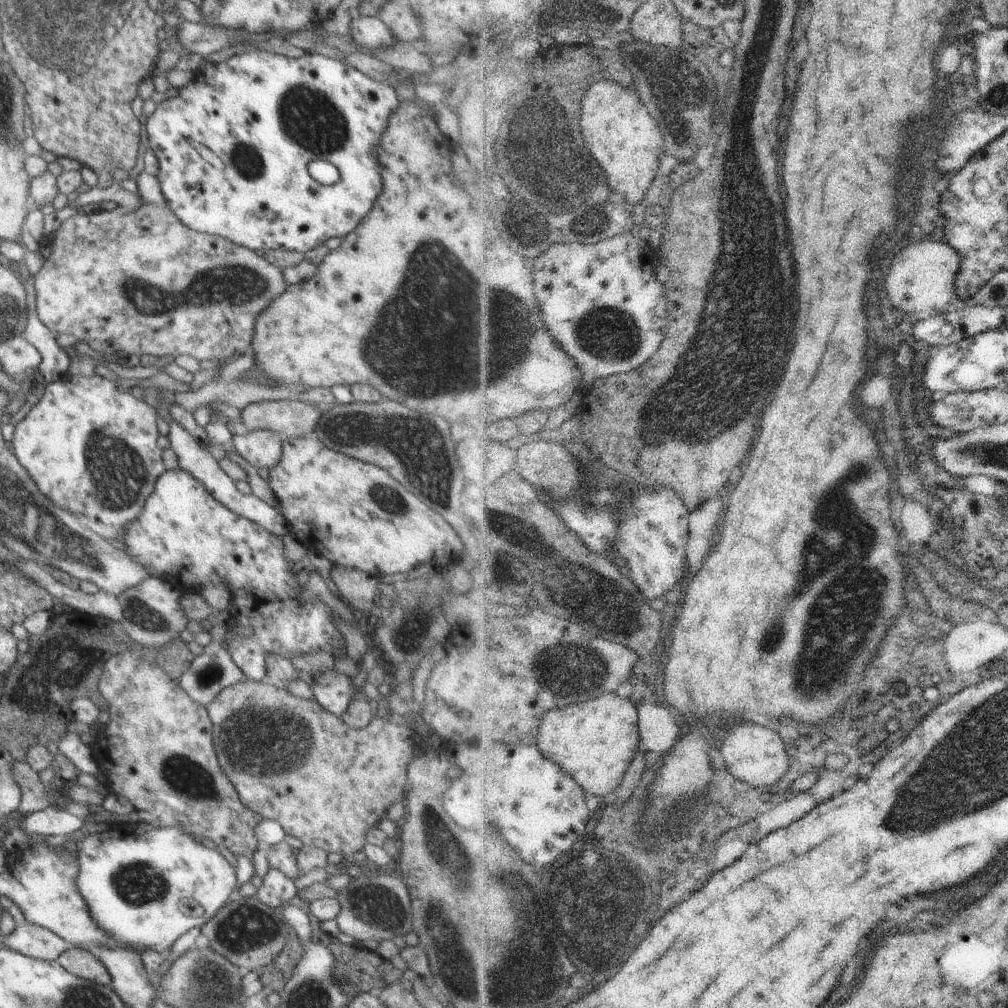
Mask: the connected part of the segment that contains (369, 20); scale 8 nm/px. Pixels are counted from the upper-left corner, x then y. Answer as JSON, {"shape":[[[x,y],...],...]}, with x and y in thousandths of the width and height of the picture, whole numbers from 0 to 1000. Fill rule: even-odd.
{"shape":[[[375,16],[349,19],[346,27],[346,34],[359,47],[374,49],[392,43],[390,32]]]}

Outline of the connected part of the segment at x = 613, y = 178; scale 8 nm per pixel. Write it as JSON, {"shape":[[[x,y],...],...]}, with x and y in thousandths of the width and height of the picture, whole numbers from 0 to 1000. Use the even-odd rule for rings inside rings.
{"shape":[[[607,78],[589,82],[578,99],[576,125],[581,145],[600,167],[606,188],[624,203],[635,202],[653,175],[661,138],[656,123],[644,110],[632,84],[622,86]]]}

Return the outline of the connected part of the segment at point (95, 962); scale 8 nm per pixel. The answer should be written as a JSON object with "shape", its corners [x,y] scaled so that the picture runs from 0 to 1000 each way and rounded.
{"shape":[[[72,941],[63,944],[57,952],[69,966],[109,978],[110,968],[101,953],[87,941]]]}

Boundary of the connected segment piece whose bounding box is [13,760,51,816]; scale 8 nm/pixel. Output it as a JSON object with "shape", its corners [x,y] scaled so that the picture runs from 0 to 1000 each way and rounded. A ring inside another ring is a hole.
{"shape":[[[15,754],[13,767],[23,784],[23,791],[17,804],[19,808],[28,810],[51,799],[50,791],[47,789],[47,780],[28,757]]]}

